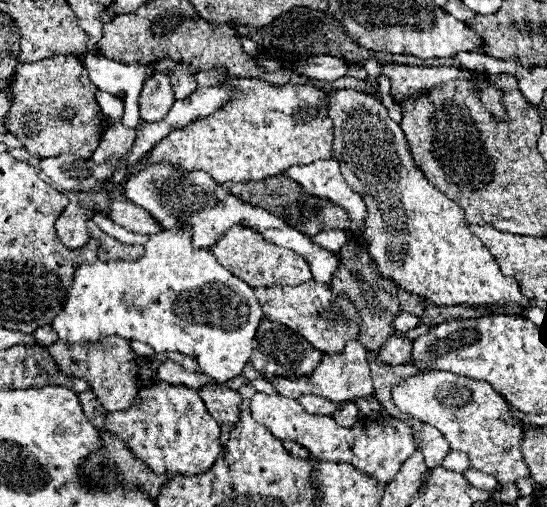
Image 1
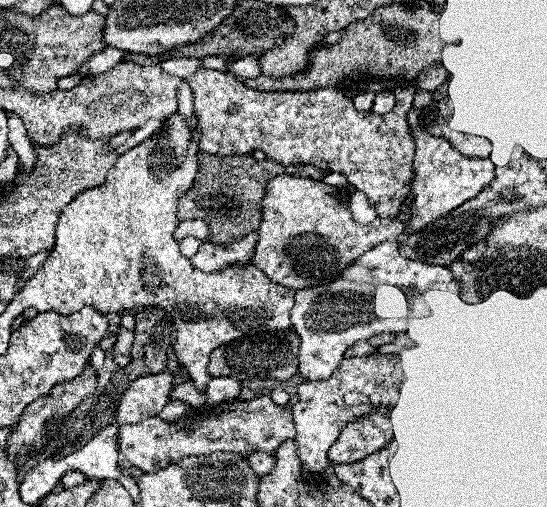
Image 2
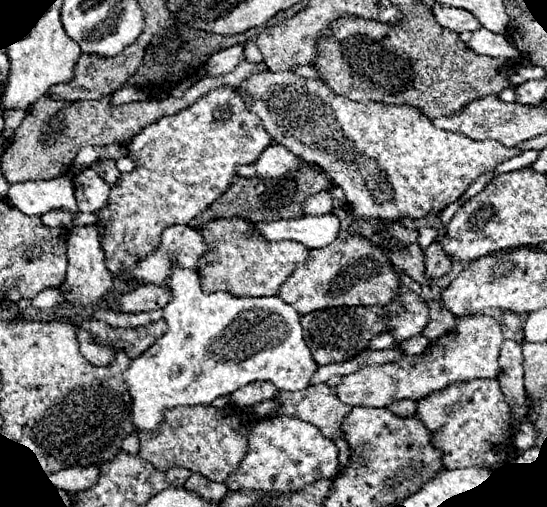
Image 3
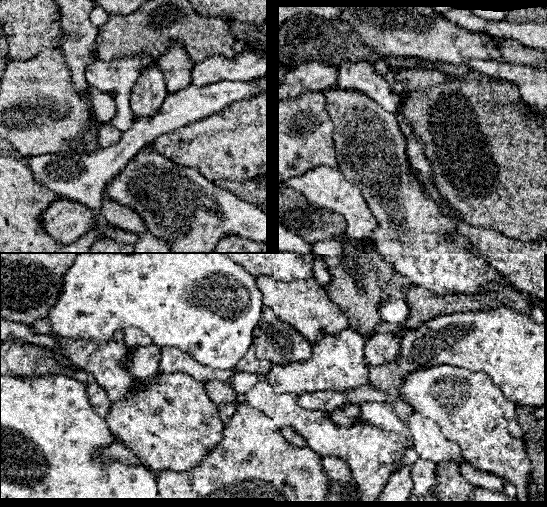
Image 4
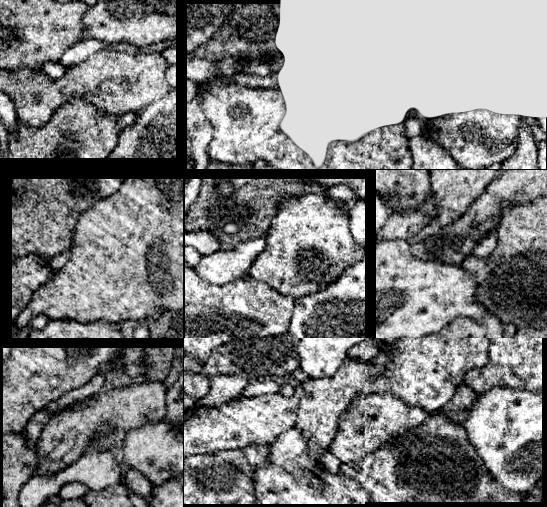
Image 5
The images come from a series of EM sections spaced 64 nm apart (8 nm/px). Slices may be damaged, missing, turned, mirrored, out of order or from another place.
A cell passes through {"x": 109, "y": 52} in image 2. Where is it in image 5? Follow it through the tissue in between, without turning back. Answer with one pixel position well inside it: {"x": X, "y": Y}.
{"x": 79, "y": 52}

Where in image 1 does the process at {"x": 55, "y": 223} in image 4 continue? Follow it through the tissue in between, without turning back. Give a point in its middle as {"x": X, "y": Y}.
{"x": 72, "y": 229}

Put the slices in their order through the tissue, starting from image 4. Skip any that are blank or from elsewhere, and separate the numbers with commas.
4, 1, 3, 5, 2

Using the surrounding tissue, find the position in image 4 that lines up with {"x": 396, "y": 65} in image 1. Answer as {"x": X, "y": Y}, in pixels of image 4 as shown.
{"x": 401, "y": 72}

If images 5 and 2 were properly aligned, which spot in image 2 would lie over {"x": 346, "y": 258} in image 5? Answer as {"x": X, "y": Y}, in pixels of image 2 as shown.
{"x": 344, "y": 249}

